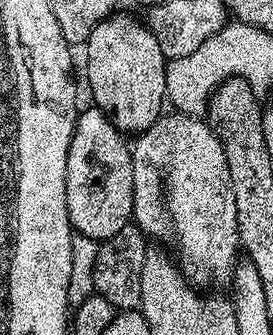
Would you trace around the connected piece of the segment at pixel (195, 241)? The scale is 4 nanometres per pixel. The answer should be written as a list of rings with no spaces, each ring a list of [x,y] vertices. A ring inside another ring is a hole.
[[[162,114],[150,128],[136,133],[131,144],[131,166],[133,167],[133,214],[132,223],[137,225],[139,231],[150,241],[158,240],[162,249],[168,250],[175,257],[175,263],[181,270],[182,276],[194,286],[201,284],[225,284],[228,285],[233,278],[233,271],[239,263],[239,253],[242,251],[239,238],[239,222],[235,210],[235,190],[231,186],[231,170],[227,166],[227,154],[223,154],[223,146],[219,138],[214,134],[204,119],[195,116],[183,116],[180,114]]]

